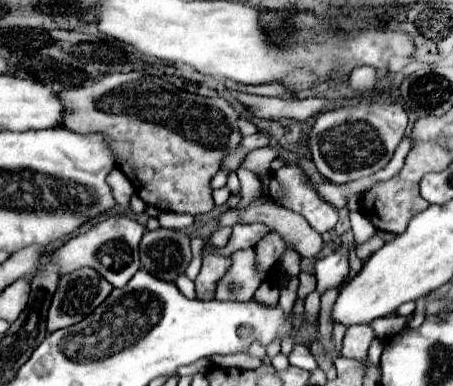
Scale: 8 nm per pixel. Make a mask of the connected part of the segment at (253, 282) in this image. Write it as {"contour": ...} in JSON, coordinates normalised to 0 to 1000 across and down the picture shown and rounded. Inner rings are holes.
{"contour":[[[521,648],[512,658],[512,689],[508,699],[481,725],[477,741],[477,772],[481,777],[552,777],[570,741],[587,731],[592,705],[565,699],[565,648]],[[508,736],[521,736],[525,751],[508,756]]]}

